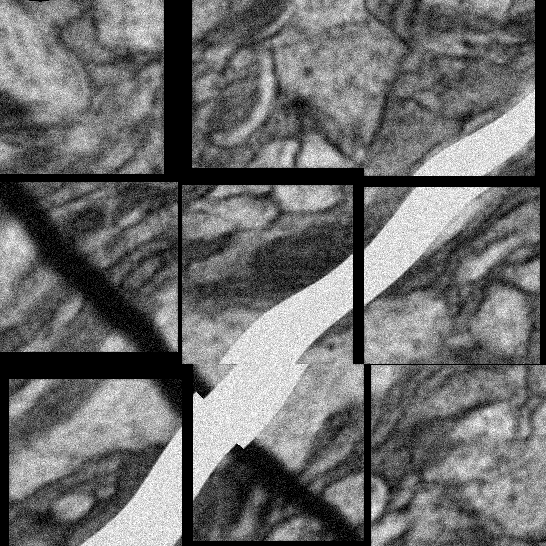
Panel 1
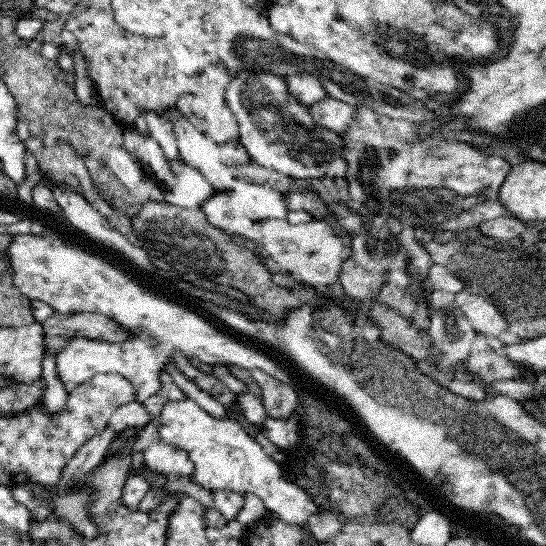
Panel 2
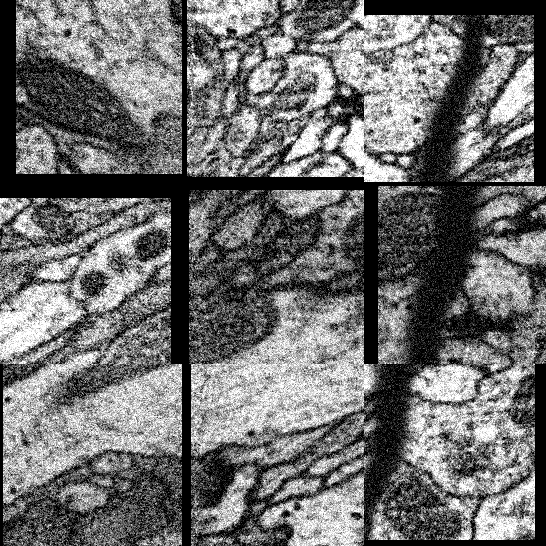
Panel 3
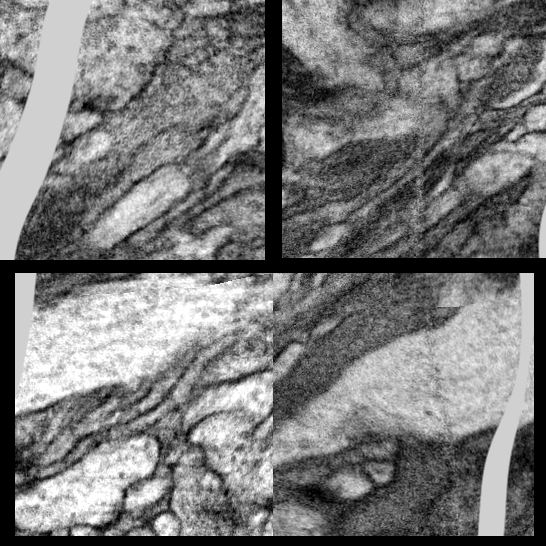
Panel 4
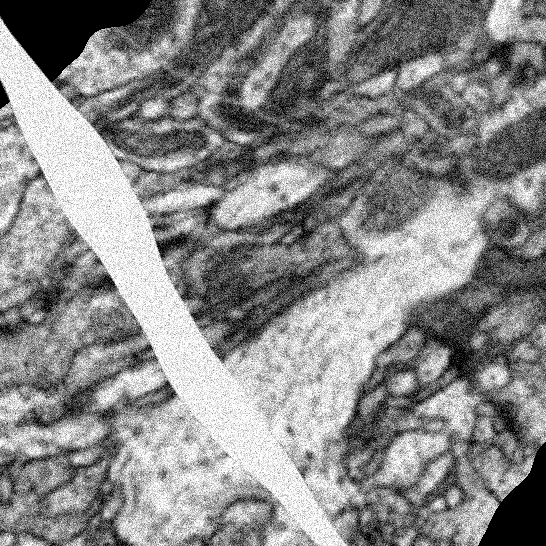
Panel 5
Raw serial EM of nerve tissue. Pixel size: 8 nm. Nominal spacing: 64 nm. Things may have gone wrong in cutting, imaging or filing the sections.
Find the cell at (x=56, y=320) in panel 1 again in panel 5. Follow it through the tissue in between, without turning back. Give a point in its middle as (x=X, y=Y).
(x=459, y=147)

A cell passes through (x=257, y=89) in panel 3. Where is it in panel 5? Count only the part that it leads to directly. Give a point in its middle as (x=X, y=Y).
(x=185, y=107)

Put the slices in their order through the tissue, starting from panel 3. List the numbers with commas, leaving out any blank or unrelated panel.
3, 1, 4, 2, 5

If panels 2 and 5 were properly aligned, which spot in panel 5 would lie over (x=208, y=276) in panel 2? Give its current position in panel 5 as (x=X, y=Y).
(x=242, y=294)

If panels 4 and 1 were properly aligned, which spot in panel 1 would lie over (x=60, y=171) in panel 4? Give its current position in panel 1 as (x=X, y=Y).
(x=338, y=213)

